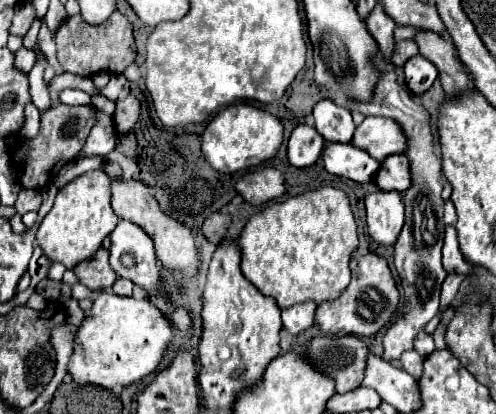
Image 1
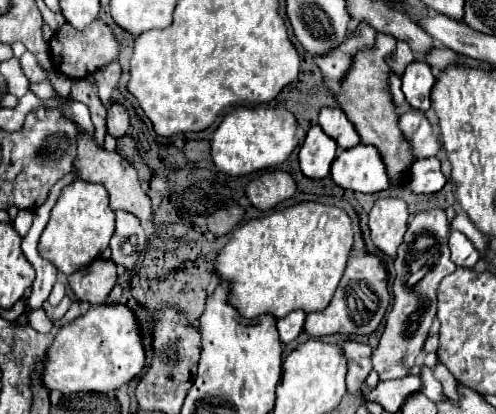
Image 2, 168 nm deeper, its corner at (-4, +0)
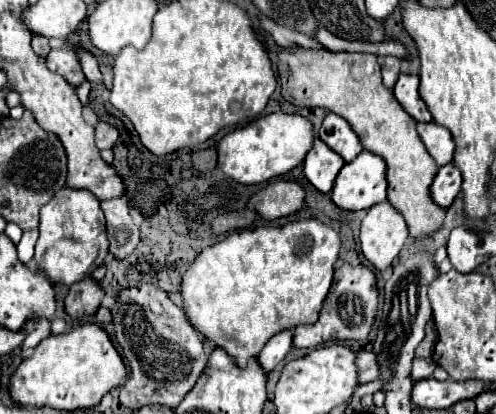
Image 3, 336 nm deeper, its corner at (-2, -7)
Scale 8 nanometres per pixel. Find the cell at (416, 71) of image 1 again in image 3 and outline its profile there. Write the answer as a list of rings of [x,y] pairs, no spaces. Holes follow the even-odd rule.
[[[400,74],[396,86],[394,86],[394,96],[396,100],[402,104],[402,108],[416,120],[416,122],[430,122],[432,116],[426,108],[426,104],[422,102],[420,94],[418,94],[418,76],[410,76],[410,74]]]

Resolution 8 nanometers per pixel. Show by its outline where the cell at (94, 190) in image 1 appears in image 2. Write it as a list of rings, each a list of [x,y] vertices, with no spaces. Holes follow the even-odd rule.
[[[76,179],[74,183],[62,189],[50,213],[50,221],[40,237],[38,251],[44,259],[54,263],[64,275],[72,275],[76,269],[90,265],[94,259],[102,255],[114,233],[114,223],[116,217],[108,205],[108,191],[98,183]]]

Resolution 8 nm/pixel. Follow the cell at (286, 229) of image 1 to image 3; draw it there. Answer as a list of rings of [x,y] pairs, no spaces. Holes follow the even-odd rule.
[[[298,220],[284,226],[260,226],[252,230],[232,232],[222,242],[202,248],[196,260],[182,274],[180,296],[184,300],[184,314],[214,346],[224,348],[234,358],[238,368],[244,368],[250,358],[256,358],[264,344],[282,330],[294,330],[300,324],[314,324],[318,320],[326,292],[334,276],[334,262],[340,252],[340,236],[318,220]]]

